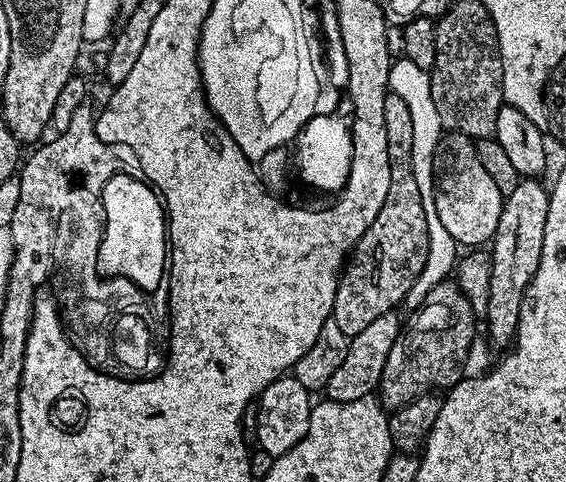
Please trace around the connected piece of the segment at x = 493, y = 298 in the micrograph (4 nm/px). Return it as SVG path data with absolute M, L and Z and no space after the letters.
M522 179L516 191L505 194L500 221L488 249L492 263L492 283L488 287L484 324L491 339L498 345L509 346L515 340L520 303L531 279L536 275L536 267L540 267L540 255L544 251L544 223L548 223L550 206L550 189L542 186L542 183L538 179Z

